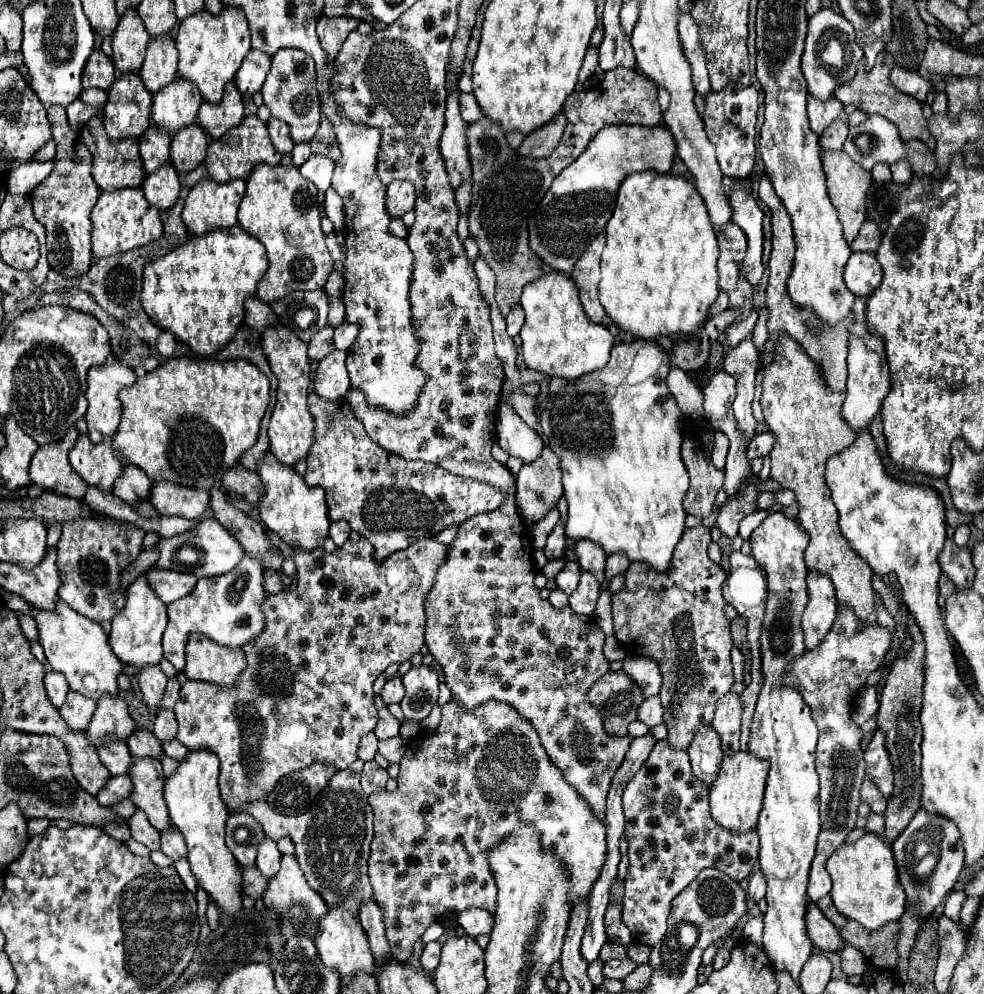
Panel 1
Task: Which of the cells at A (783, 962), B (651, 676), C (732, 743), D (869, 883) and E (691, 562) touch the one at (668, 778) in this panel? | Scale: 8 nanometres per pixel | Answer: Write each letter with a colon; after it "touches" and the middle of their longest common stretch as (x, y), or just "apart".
A: touches (758, 844)
B: apart
C: apart
D: apart
E: touches (672, 746)

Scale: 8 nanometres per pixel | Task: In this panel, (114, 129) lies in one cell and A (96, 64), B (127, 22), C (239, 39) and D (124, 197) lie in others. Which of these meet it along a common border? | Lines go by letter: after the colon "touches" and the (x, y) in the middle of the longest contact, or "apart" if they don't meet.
A: touches (113, 82)
B: touches (128, 72)
C: apart
D: apart

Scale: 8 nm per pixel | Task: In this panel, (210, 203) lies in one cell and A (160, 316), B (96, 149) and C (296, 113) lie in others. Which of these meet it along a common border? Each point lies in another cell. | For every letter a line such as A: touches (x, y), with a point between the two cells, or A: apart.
A: touches (214, 229)
B: apart
C: apart

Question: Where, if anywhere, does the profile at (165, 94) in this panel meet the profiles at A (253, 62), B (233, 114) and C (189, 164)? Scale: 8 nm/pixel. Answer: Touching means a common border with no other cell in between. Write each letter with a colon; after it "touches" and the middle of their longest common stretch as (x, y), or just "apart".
A: apart
B: touches (198, 111)
C: touches (184, 127)

